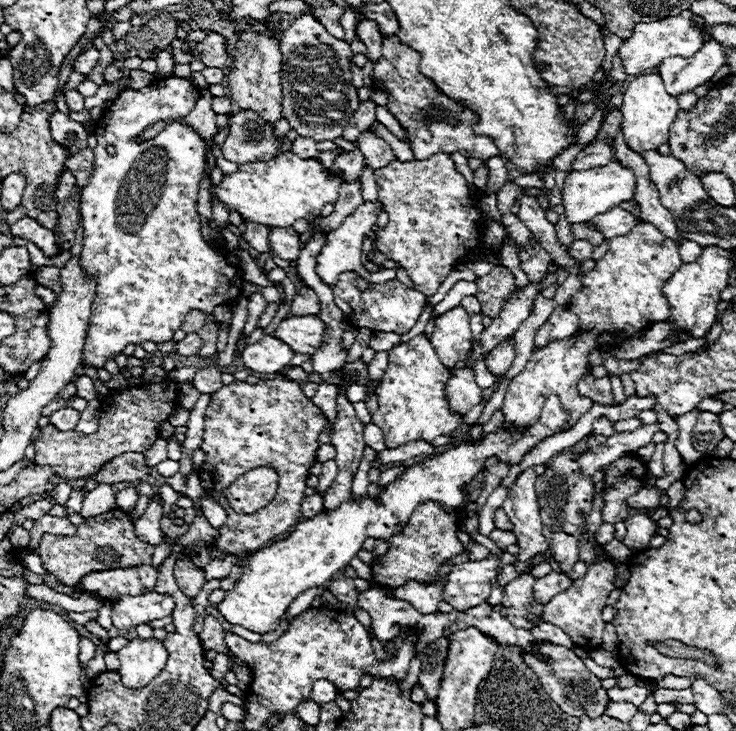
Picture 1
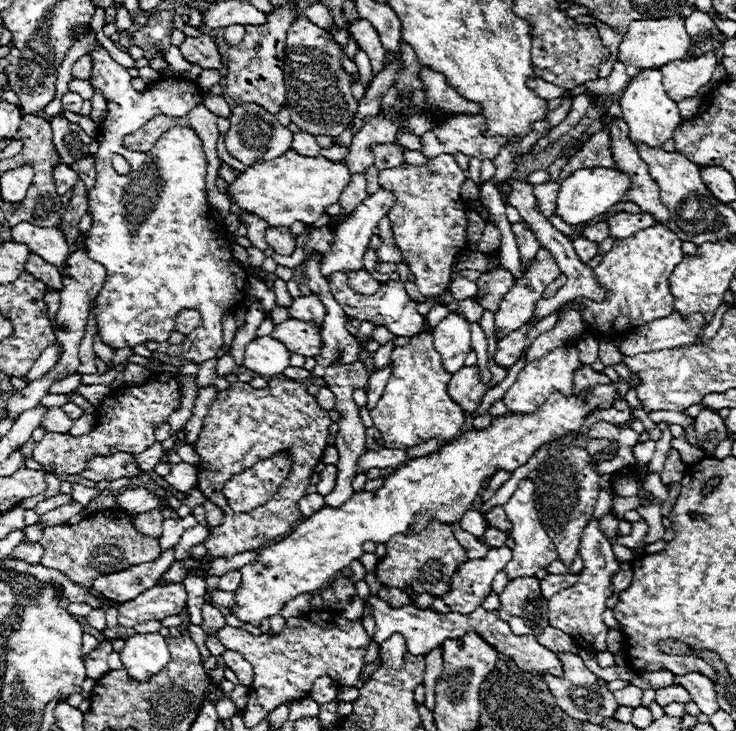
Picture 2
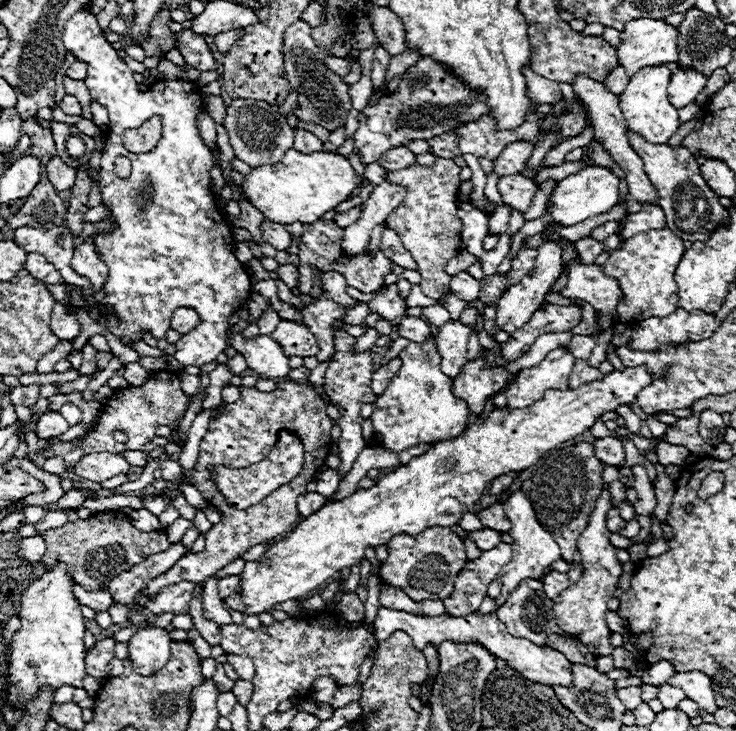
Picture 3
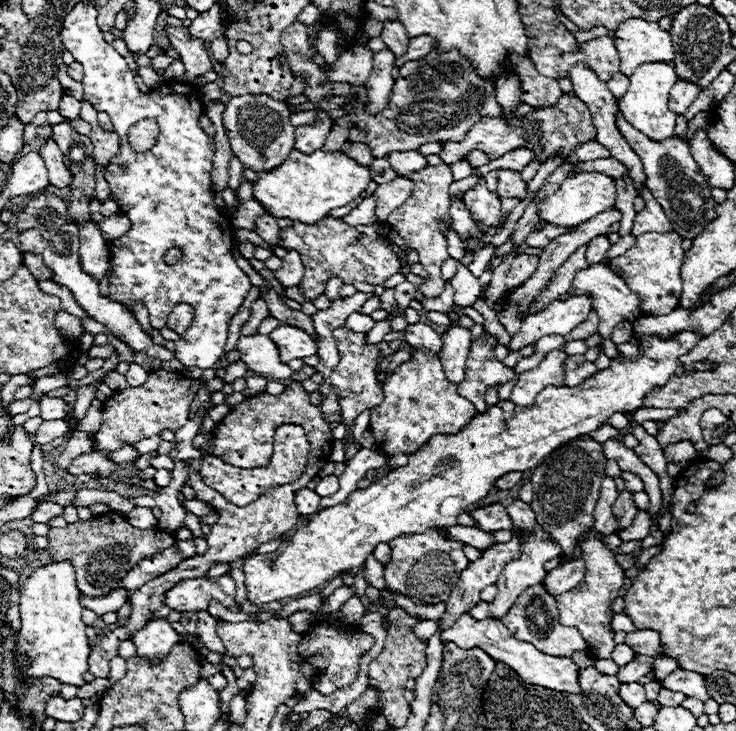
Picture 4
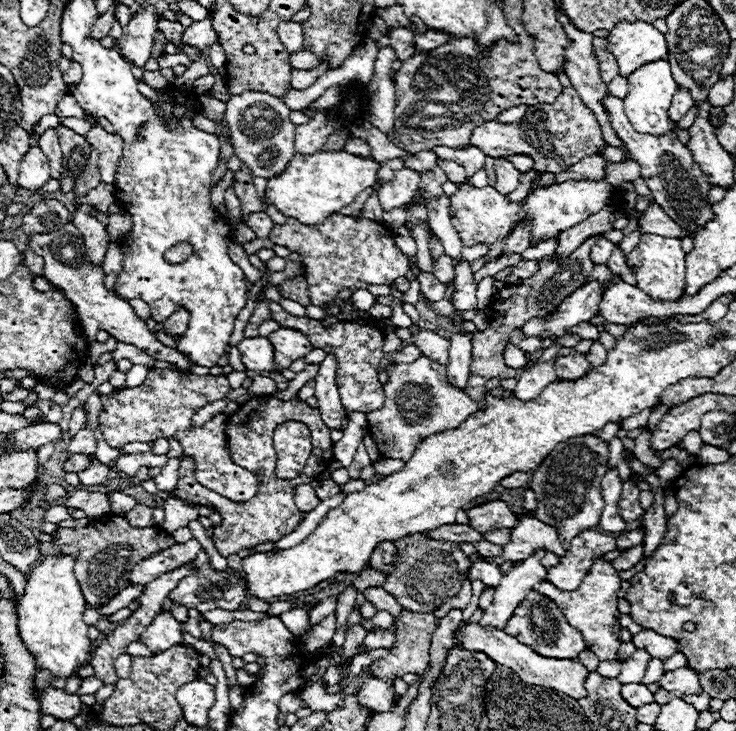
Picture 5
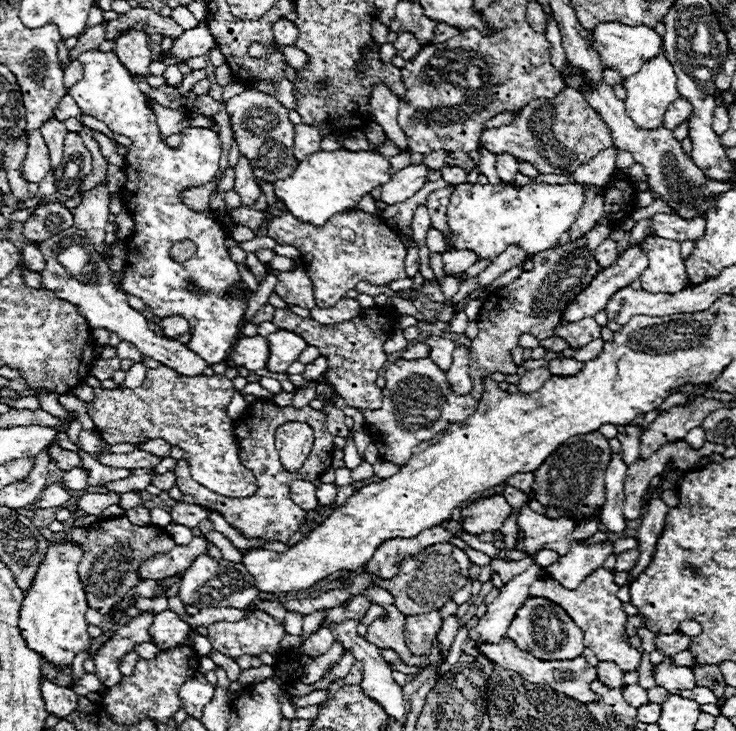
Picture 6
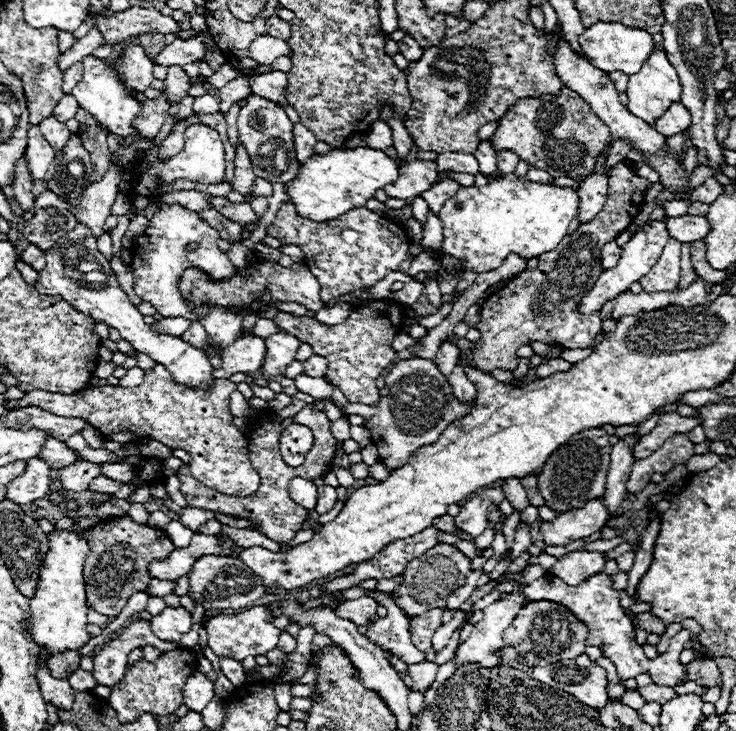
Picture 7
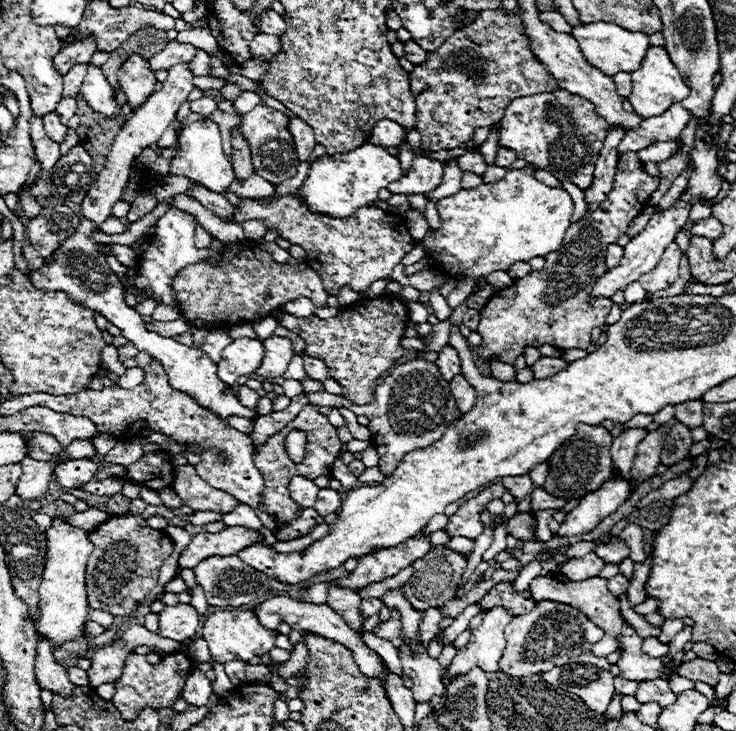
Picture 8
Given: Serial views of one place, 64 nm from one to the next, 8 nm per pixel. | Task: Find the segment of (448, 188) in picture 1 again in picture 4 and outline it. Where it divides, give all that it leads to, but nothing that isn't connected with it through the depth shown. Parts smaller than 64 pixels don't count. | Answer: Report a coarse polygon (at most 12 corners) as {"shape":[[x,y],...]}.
{"shape":[[448,164],[412,172],[412,196],[388,218],[430,274],[428,298],[444,290],[450,258],[438,218],[450,220]]}

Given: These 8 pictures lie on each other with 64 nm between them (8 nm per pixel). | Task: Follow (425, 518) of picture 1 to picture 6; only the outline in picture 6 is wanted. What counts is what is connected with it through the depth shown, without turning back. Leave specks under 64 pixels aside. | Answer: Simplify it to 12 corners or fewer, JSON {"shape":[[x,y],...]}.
{"shape":[[448,542],[377,578],[402,614],[440,610],[472,562]]}

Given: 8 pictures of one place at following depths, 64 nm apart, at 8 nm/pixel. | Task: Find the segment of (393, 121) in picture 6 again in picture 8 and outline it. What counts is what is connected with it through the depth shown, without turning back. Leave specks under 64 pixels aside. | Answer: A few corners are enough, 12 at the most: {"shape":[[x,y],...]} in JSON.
{"shape":[[402,144],[398,150],[398,160],[406,174],[416,158],[410,144]]}

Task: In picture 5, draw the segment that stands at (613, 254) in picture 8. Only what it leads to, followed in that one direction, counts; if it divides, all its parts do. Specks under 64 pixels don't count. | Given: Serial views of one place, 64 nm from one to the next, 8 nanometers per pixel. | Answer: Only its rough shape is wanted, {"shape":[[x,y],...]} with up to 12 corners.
{"shape":[[600,238],[592,248],[594,264],[608,264],[614,242]]}

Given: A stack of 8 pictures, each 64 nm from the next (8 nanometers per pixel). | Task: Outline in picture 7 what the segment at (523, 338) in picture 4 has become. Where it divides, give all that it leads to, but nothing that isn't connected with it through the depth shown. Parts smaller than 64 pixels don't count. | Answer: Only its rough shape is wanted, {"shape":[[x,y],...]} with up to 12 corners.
{"shape":[[650,222],[622,246],[616,268],[604,270],[580,302],[596,312],[656,264],[668,236]]}

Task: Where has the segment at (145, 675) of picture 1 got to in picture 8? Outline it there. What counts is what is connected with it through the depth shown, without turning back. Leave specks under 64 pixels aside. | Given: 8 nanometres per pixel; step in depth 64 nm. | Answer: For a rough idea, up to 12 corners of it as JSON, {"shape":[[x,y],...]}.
{"shape":[[190,604],[160,612],[160,636],[194,638],[202,618]]}

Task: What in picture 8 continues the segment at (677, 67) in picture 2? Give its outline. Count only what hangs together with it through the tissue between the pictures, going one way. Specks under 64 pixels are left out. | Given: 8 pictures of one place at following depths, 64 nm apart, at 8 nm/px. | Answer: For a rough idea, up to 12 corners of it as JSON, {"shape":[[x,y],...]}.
{"shape":[[682,104],[644,118],[618,144],[618,154],[676,140],[690,120]]}

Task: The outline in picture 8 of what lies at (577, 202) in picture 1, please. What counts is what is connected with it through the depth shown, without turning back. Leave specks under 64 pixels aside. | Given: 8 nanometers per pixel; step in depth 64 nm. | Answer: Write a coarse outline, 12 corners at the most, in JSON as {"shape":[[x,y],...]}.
{"shape":[[528,164],[442,198],[422,246],[486,278],[558,250],[574,204]]}

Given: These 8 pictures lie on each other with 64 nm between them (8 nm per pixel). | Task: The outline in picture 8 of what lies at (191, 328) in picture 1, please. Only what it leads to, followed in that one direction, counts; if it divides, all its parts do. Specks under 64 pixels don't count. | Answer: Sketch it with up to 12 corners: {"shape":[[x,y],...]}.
{"shape":[[180,316],[174,322],[148,322],[146,328],[160,336],[178,336],[190,330]]}

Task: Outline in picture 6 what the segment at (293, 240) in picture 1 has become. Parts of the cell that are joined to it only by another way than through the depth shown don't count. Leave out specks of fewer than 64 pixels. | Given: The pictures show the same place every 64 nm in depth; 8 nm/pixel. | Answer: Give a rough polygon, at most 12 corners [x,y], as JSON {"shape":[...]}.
{"shape":[[238,206],[230,210],[236,224],[256,230],[264,222],[264,212]]}

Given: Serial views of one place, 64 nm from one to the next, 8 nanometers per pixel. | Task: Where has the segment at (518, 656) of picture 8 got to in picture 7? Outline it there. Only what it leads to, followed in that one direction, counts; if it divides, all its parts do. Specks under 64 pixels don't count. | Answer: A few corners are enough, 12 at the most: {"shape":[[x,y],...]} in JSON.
{"shape":[[528,602],[506,646],[524,666],[586,650],[588,626],[562,604]]}

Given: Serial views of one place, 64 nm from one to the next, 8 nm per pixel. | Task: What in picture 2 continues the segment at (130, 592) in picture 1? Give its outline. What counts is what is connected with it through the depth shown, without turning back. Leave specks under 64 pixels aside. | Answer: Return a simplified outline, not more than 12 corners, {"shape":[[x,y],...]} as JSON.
{"shape":[[176,550],[162,552],[112,576],[100,576],[92,588],[124,604],[156,586],[176,560]]}

